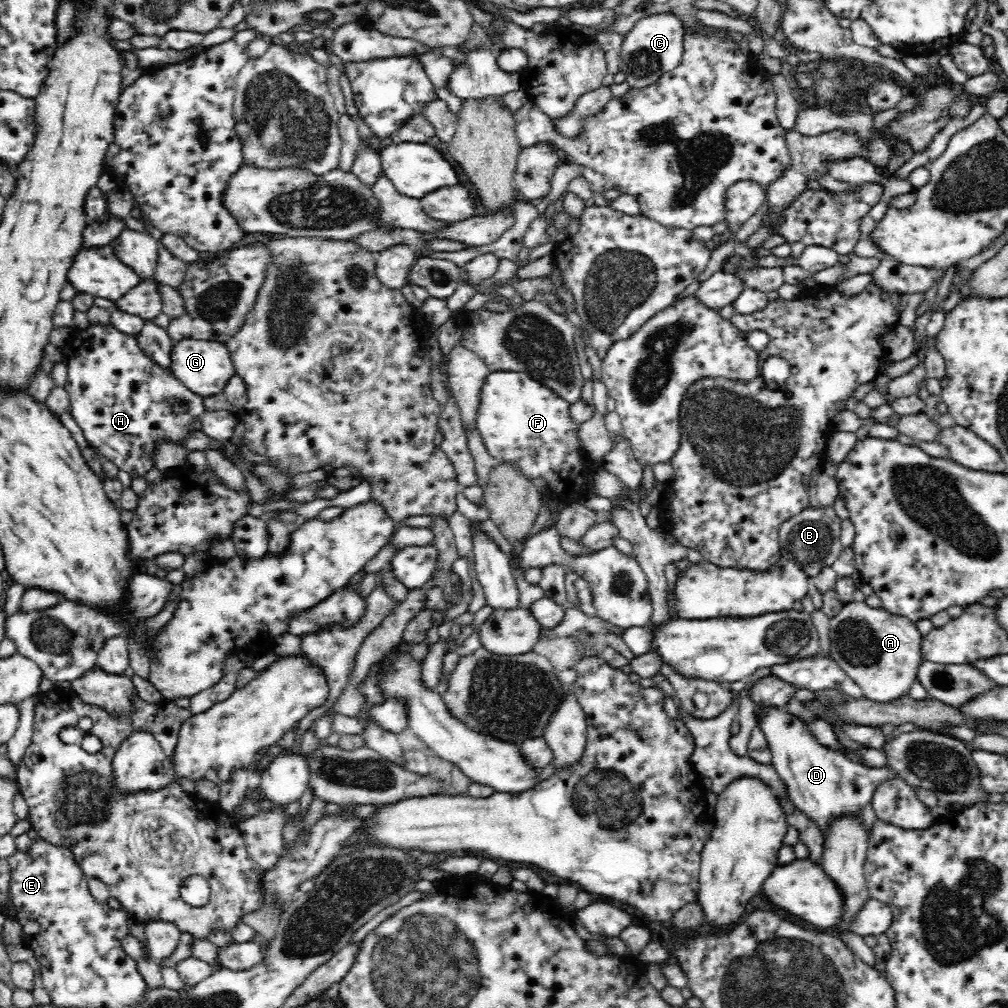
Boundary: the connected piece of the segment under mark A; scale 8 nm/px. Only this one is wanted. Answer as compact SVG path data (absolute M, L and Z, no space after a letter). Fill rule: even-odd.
M866 602L843 605L838 616L830 618L830 654L863 690L864 697L878 702L890 702L908 695L910 686L916 682L923 660L923 634L916 623L904 616L888 613L884 608L870 608Z

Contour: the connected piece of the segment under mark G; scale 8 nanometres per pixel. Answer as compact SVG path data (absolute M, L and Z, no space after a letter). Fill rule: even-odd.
M183 338L175 343L171 350L170 369L184 386L200 396L220 394L228 379L236 375L225 344L195 338Z

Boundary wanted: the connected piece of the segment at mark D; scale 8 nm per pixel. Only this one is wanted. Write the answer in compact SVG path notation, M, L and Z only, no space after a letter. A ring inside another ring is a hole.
M764 705L755 706L756 722L759 724L761 734L765 735L766 741L771 751L771 764L778 776L784 781L788 800L793 803L799 811L816 823L820 833L825 838L825 834L832 823L839 818L856 817L861 819L864 806L872 800L874 791L880 782L894 778L894 773L886 767L869 767L850 759L844 752L832 751L826 746L819 744L817 738L810 733L810 729L802 723L802 719L792 715L785 709Z

